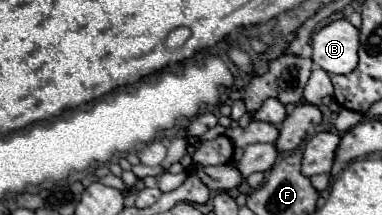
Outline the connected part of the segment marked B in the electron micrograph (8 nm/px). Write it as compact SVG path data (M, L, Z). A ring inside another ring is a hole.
M333 20L311 38L313 62L329 74L349 74L357 66L359 30L349 20Z

